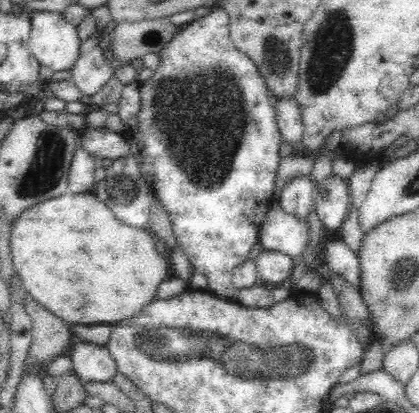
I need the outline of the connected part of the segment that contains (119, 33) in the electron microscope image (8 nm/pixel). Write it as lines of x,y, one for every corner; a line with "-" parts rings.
170,18
158,20
138,20
138,22
118,22
110,40
112,57
118,57
122,64
145,54
158,54
167,42
178,32
180,26
170,22

